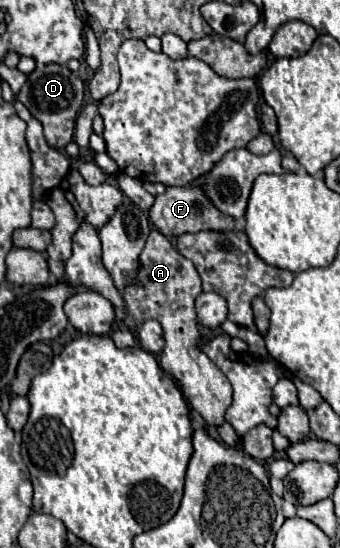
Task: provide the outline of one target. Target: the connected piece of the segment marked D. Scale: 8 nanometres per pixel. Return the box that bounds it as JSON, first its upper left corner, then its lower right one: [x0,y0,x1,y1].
[17,64,85,150]

